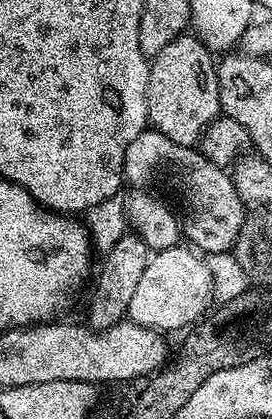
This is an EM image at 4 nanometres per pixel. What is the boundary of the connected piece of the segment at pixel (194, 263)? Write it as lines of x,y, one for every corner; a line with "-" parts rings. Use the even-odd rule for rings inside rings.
177,245
155,252
149,258
146,269
142,269
142,281
138,281
138,289
134,289
134,297
128,306
127,318
133,323
162,333
176,331
179,327
188,329
209,310
208,302
212,303
213,299
211,273
207,262
191,246

